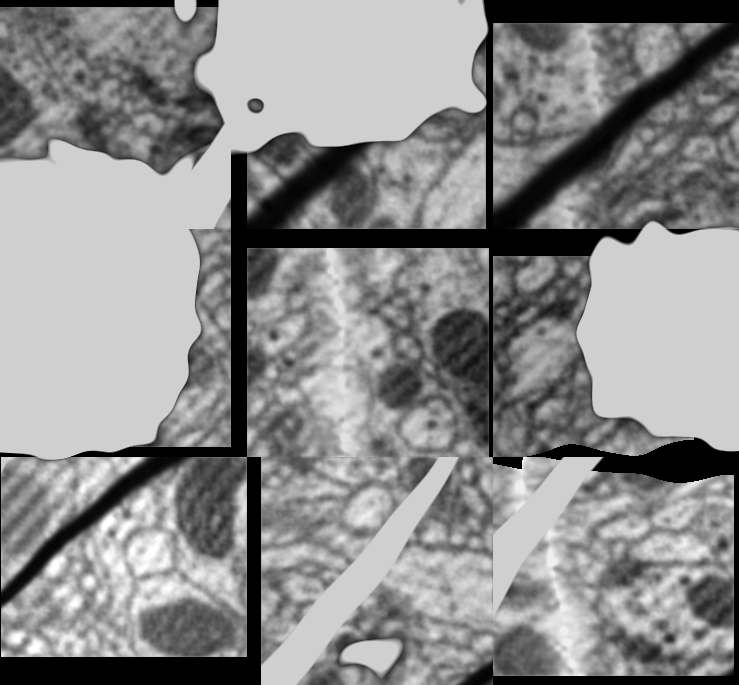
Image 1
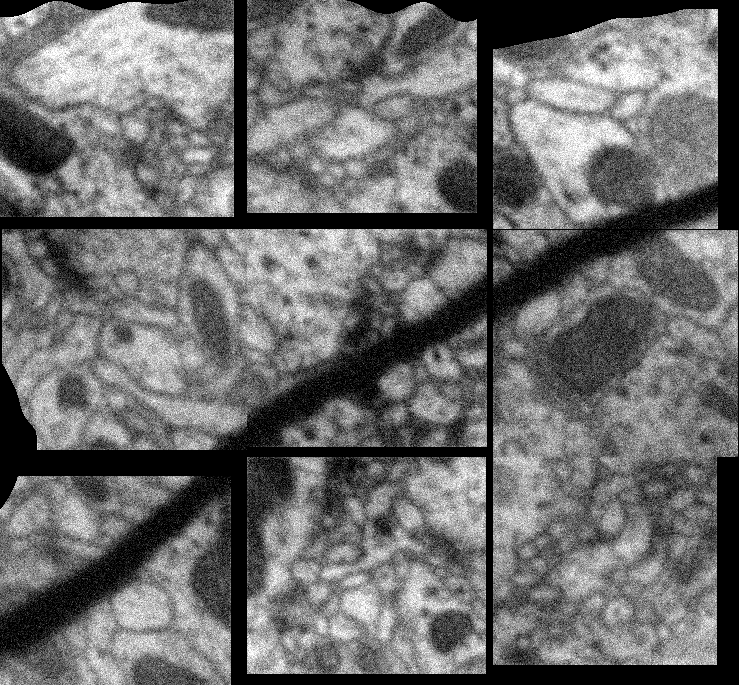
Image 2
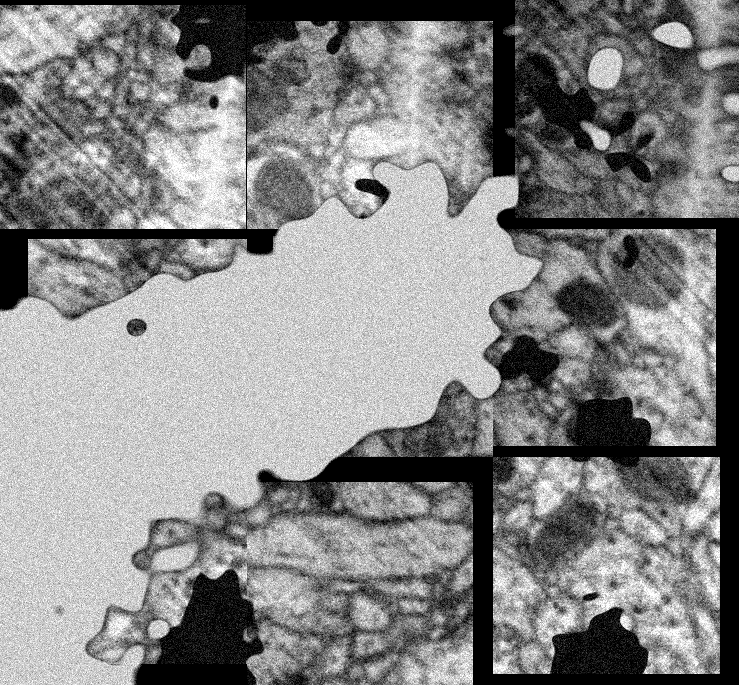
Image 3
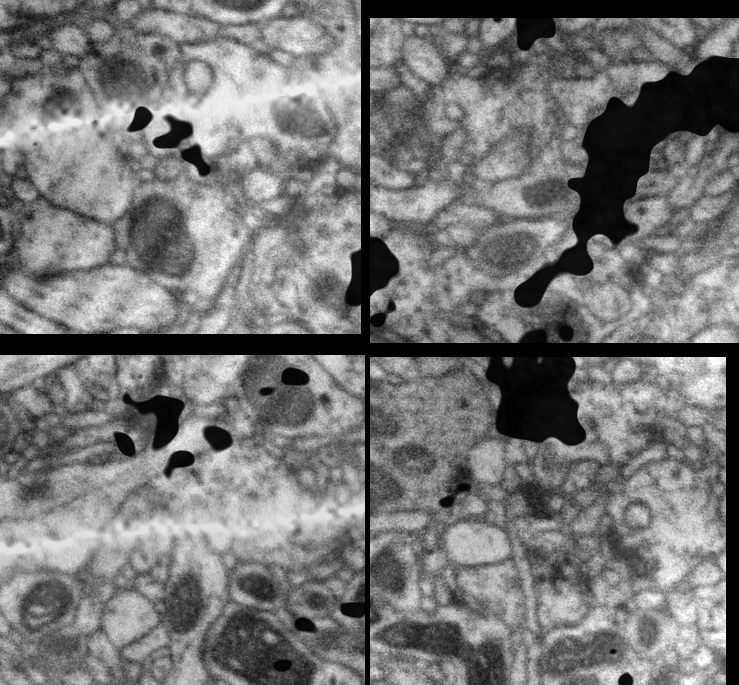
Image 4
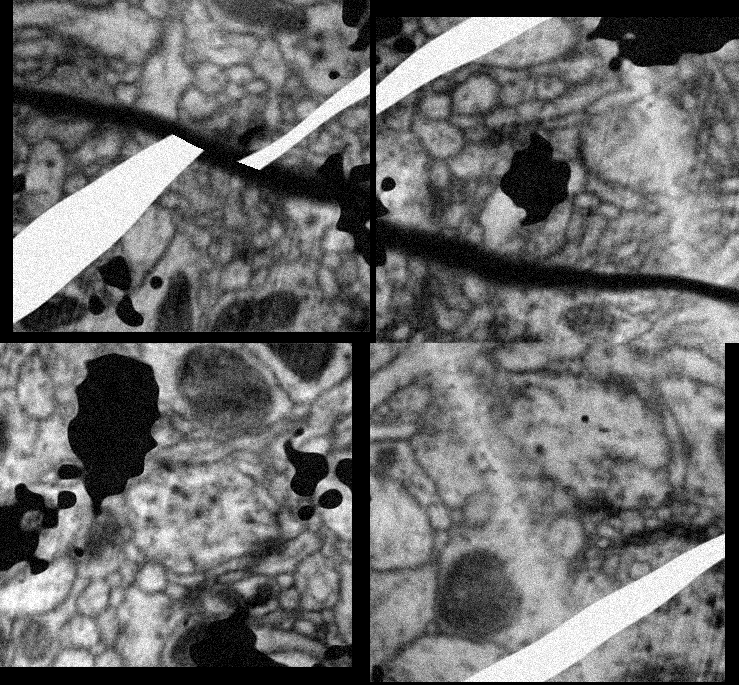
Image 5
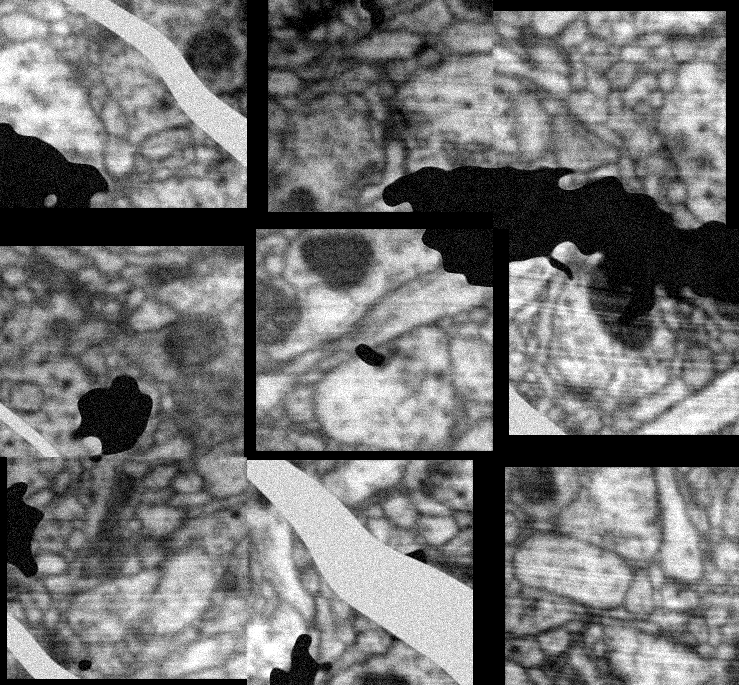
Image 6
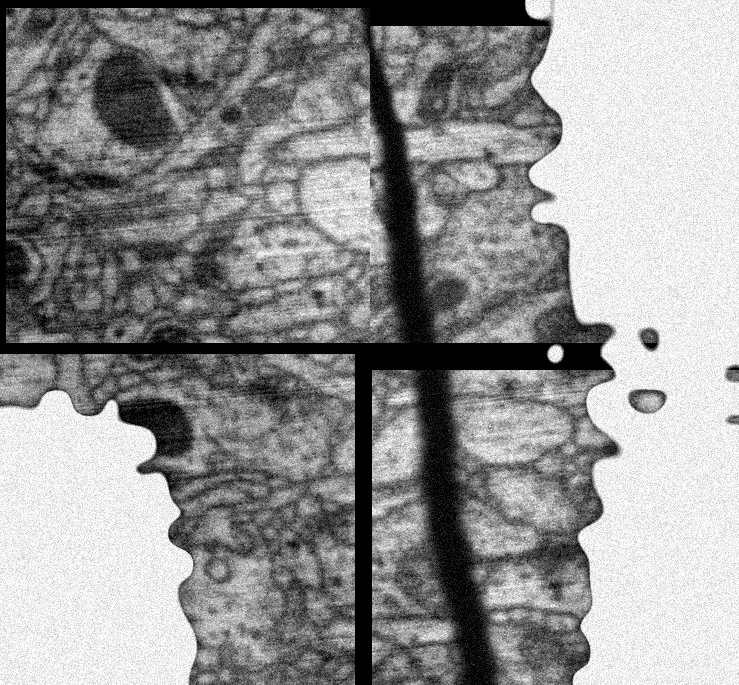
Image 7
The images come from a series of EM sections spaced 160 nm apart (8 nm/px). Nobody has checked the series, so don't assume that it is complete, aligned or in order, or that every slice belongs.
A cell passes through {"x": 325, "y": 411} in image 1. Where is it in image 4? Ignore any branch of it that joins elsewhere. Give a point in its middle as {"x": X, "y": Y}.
{"x": 685, "y": 531}

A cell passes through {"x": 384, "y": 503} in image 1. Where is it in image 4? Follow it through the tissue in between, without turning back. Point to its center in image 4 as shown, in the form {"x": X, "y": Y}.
{"x": 127, "y": 616}

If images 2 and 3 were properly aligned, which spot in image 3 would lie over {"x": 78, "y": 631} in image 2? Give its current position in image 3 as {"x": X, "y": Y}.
{"x": 322, "y": 168}

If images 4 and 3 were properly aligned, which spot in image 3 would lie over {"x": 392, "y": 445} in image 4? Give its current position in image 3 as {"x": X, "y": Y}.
{"x": 272, "y": 57}

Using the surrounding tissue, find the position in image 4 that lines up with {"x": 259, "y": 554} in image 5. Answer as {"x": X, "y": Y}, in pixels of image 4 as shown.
{"x": 320, "y": 558}

